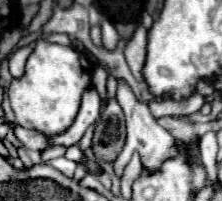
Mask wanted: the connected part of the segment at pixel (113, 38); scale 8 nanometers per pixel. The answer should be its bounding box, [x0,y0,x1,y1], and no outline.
[101,18,119,50]

